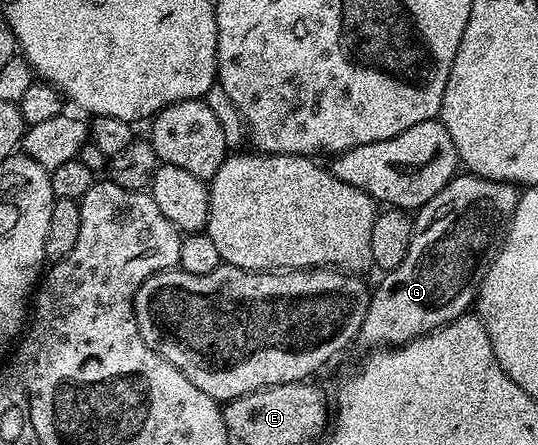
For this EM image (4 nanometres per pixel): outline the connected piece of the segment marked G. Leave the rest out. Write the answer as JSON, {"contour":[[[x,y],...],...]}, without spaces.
{"contour":[[[458,174],[447,186],[443,186],[443,190],[439,190],[439,194],[435,194],[435,198],[431,198],[431,202],[416,209],[415,231],[407,258],[403,258],[395,270],[384,273],[377,288],[375,284],[372,289],[367,318],[359,333],[360,339],[373,344],[369,346],[409,344],[415,338],[426,336],[450,324],[455,318],[466,315],[474,307],[483,278],[505,241],[505,233],[517,209],[518,195],[518,189],[512,184],[472,174]]]}

